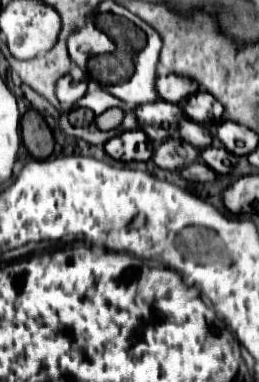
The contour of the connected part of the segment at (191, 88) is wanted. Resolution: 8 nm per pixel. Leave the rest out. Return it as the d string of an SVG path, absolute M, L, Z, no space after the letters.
M169 74L169 76L165 76L165 78L157 78L155 88L157 88L159 98L169 100L169 102L173 102L173 104L179 104L179 102L183 102L185 98L189 98L193 92L197 92L197 90L199 90L199 84L197 84L195 80Z

